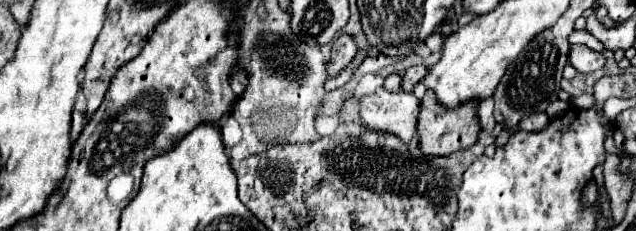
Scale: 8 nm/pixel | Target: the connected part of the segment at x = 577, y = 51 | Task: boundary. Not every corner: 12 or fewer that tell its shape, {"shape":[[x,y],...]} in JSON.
{"shape":[[572,45],[570,63],[580,73],[606,65],[604,53]]}

